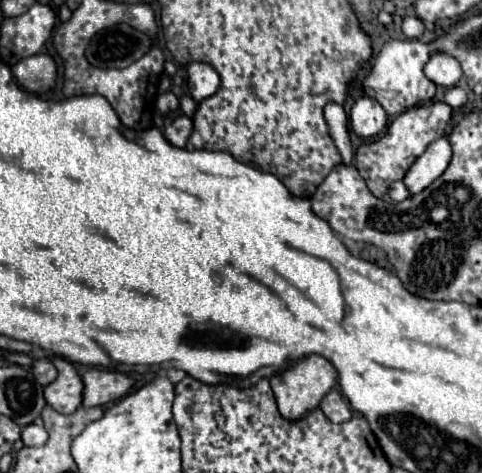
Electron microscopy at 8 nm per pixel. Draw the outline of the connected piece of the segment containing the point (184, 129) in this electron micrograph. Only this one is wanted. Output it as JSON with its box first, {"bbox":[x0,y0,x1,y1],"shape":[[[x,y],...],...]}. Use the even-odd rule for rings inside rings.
{"bbox":[163,115,193,147],"shape":[[[179,115],[169,127],[163,129],[163,135],[165,135],[165,139],[167,139],[171,145],[175,145],[175,147],[185,147],[191,131],[193,131],[191,119],[185,117],[185,115]]]}

